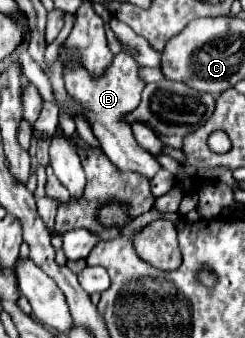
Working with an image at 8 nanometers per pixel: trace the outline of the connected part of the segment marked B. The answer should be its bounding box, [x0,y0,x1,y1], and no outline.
[63,51,161,179]

